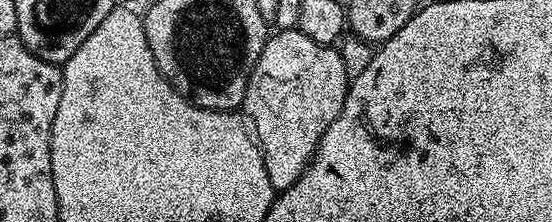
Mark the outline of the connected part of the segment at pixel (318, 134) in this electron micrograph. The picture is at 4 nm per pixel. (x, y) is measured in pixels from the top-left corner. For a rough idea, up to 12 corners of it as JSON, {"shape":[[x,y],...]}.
{"shape":[[298,28],[267,38],[242,115],[276,191],[306,171],[349,80]]}

